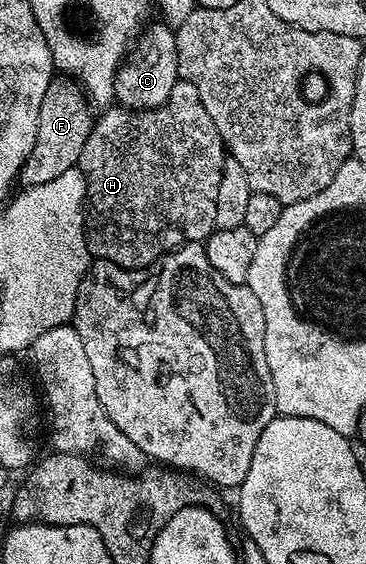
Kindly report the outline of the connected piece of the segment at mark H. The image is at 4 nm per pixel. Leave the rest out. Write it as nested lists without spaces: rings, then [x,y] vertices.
[[[179,79],[165,104],[159,105],[157,108],[136,111],[122,106],[109,106],[102,112],[105,113],[102,116],[100,113],[94,119],[93,129],[87,138],[87,146],[83,146],[79,165],[81,171],[85,173],[85,199],[87,201],[85,241],[89,247],[90,257],[118,264],[120,268],[145,268],[148,264],[154,264],[155,261],[166,256],[168,252],[174,252],[176,248],[208,240],[210,234],[217,228],[215,197],[219,195],[219,178],[223,174],[227,149],[221,140],[219,130],[215,130],[215,122],[211,122],[211,114],[207,114],[207,110],[203,106],[203,98],[199,98],[199,90],[195,86],[191,86],[191,82]]]

